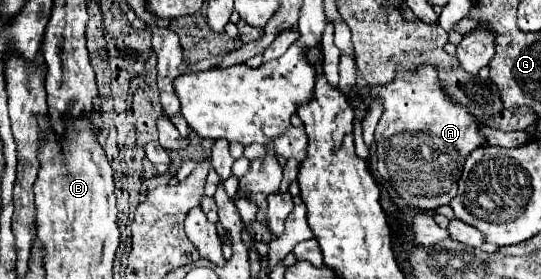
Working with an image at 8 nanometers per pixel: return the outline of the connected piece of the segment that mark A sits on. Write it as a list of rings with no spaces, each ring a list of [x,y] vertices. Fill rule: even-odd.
[[[431,63],[417,65],[415,71],[399,65],[393,83],[383,87],[373,87],[371,95],[383,99],[383,115],[375,129],[375,145],[377,145],[377,173],[385,181],[393,185],[399,197],[417,209],[433,211],[439,205],[447,205],[457,195],[457,181],[461,177],[461,163],[475,149],[485,145],[485,137],[481,135],[481,123],[469,115],[467,107],[453,103],[453,99],[439,85],[437,69]]]

